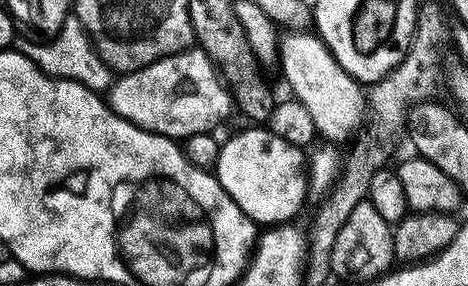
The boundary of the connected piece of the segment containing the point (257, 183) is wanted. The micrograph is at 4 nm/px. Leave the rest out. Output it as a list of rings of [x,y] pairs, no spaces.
[[[249,127],[237,133],[228,142],[222,144],[219,159],[215,166],[217,182],[231,195],[231,199],[252,221],[261,227],[276,227],[282,223],[292,222],[293,216],[305,205],[305,192],[311,186],[307,176],[307,153],[302,146],[287,143],[287,139],[279,139],[268,127]]]

